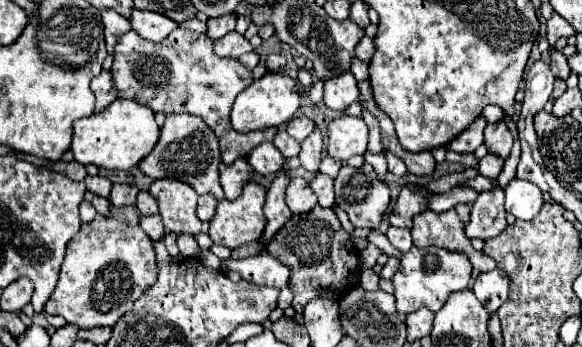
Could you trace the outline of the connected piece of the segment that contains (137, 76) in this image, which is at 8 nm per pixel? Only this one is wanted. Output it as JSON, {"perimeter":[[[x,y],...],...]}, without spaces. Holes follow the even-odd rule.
{"perimeter":[[[176,28],[174,32],[170,32],[170,36],[166,36],[166,40],[154,44],[148,42],[144,38],[140,38],[134,30],[126,32],[120,42],[114,48],[114,64],[112,64],[112,76],[118,88],[118,96],[120,98],[132,98],[138,100],[142,104],[146,104],[152,112],[162,112],[162,114],[178,114],[178,112],[188,112],[194,116],[200,116],[204,120],[206,126],[210,126],[214,130],[214,134],[218,136],[220,142],[220,158],[226,166],[230,166],[236,158],[246,158],[252,148],[256,148],[262,142],[272,142],[276,136],[276,128],[266,128],[266,130],[256,130],[256,132],[236,132],[230,124],[230,108],[234,104],[234,98],[246,90],[252,84],[252,70],[242,66],[238,60],[234,58],[220,58],[214,54],[212,50],[212,40],[204,34],[196,34],[184,28]],[[152,76],[162,76],[160,82],[156,82]]]}

